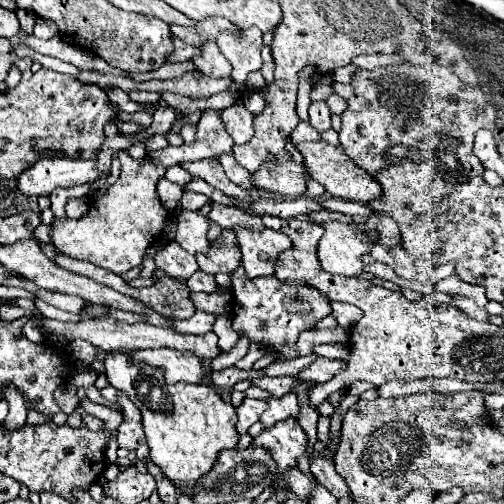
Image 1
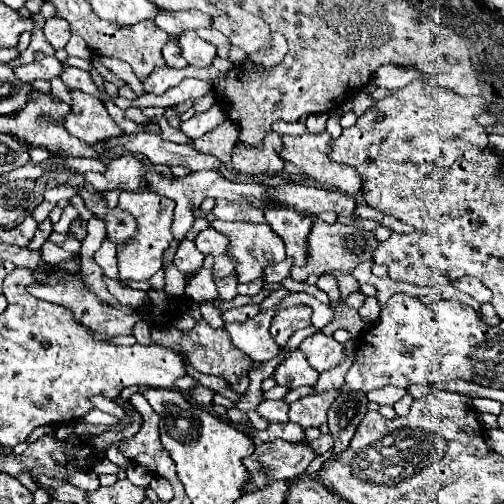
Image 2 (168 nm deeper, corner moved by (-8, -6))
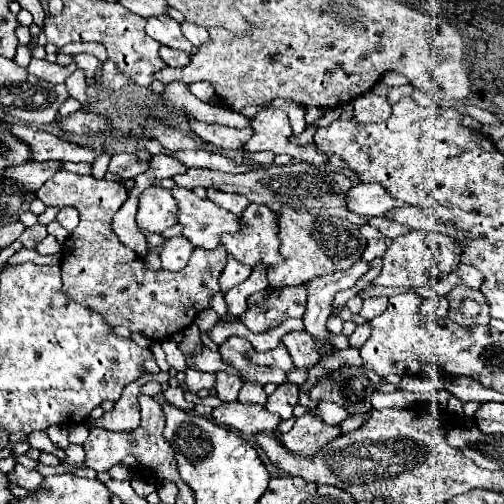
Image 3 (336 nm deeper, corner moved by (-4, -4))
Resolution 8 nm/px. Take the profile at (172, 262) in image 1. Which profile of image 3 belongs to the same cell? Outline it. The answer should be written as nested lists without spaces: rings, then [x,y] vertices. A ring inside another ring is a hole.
[[[184,236],[170,238],[164,244],[164,250],[162,250],[162,256],[160,256],[162,268],[164,270],[172,270],[172,272],[182,270],[188,264],[188,260],[190,260],[192,250],[194,250],[194,246],[190,244],[188,238],[184,238]]]

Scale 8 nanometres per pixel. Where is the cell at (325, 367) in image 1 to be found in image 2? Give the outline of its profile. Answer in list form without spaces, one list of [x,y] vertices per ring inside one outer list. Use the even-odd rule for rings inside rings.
[[[300,350],[290,352],[290,356],[274,370],[272,378],[288,388],[298,388],[304,384],[316,384],[318,380],[318,372],[312,370],[312,366],[308,366],[304,354]]]

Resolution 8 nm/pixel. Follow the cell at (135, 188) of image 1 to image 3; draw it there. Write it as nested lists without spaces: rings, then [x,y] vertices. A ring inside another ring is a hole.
[[[150,186],[140,194],[136,224],[142,232],[162,234],[176,222],[178,222],[178,204],[170,190],[162,186]]]

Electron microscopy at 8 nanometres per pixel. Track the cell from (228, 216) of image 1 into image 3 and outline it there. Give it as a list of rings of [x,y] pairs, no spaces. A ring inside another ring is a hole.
[[[208,190],[208,200],[212,200],[216,206],[230,210],[234,214],[242,214],[250,204],[250,200],[246,196],[226,194],[226,192],[216,192],[216,190]]]

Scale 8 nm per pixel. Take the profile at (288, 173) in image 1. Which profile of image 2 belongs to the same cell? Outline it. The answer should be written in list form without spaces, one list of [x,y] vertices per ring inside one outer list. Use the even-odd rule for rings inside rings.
[[[268,132],[260,146],[250,146],[250,144],[234,146],[230,156],[232,156],[234,168],[242,174],[250,174],[250,176],[274,174],[274,172],[280,172],[284,166],[284,160],[280,160],[276,152],[280,148],[282,148],[280,134]]]

